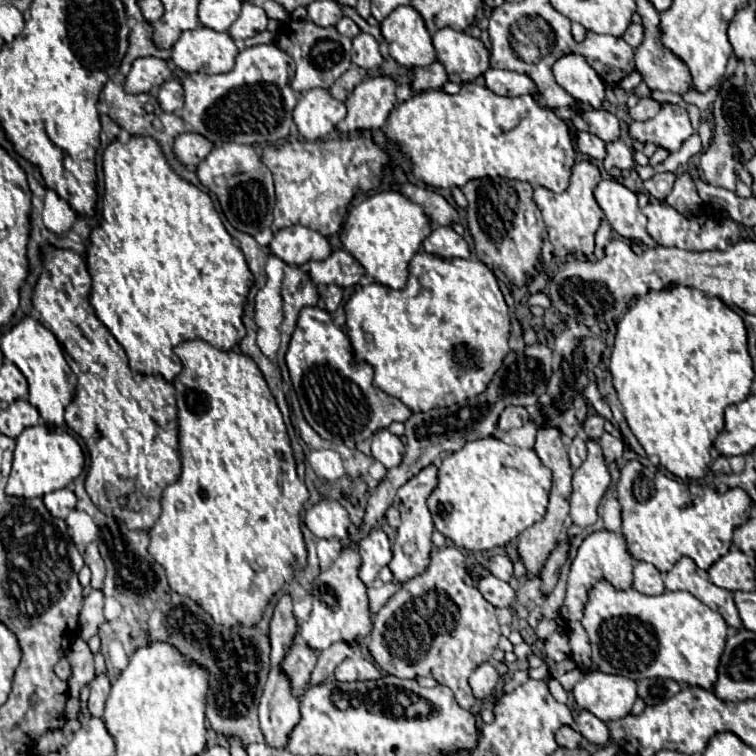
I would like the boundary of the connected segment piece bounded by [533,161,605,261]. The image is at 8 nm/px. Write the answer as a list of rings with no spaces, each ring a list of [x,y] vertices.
[[[579,161],[573,167],[571,185],[565,193],[557,195],[545,187],[535,189],[533,199],[543,213],[543,221],[545,221],[547,231],[549,231],[549,241],[555,247],[557,257],[563,259],[567,255],[583,255],[583,257],[595,261],[595,257],[593,257],[595,233],[597,233],[601,221],[605,219],[601,207],[595,203],[595,197],[593,197],[593,191],[595,191],[599,181],[601,181],[599,169],[595,165],[591,165],[589,161]]]

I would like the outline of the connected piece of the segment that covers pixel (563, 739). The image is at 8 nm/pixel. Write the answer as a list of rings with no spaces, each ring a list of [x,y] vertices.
[[[565,725],[565,727],[561,727],[561,729],[555,733],[555,739],[557,739],[557,743],[559,743],[561,747],[575,749],[583,737],[581,737],[581,733],[577,733],[577,731],[573,731],[571,727]]]

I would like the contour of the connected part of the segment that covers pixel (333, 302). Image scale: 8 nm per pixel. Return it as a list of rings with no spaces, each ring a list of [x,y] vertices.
[[[327,285],[327,287],[325,287],[325,291],[323,291],[323,301],[325,301],[329,313],[333,313],[333,311],[339,307],[341,299],[343,299],[343,289],[341,289],[341,287],[337,287],[337,285]]]

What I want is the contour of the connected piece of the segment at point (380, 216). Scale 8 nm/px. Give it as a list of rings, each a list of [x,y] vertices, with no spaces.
[[[383,189],[369,193],[361,203],[351,207],[341,229],[341,241],[377,283],[391,289],[403,289],[407,285],[407,265],[419,251],[423,239],[431,233],[431,227],[431,219],[423,207],[401,191]]]

